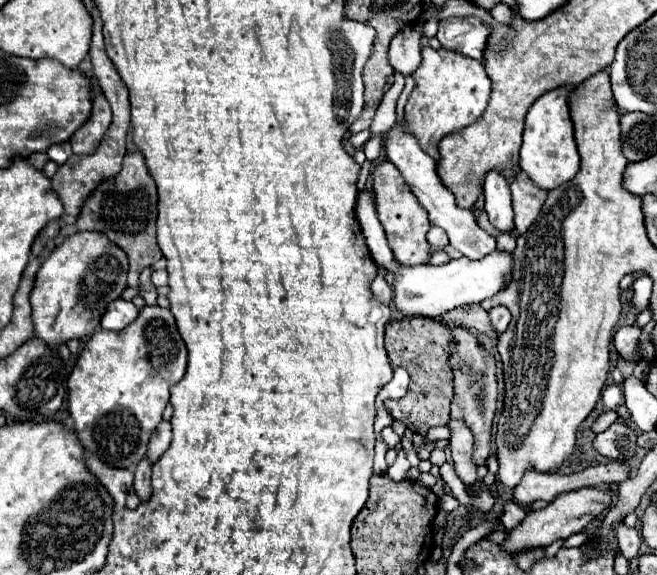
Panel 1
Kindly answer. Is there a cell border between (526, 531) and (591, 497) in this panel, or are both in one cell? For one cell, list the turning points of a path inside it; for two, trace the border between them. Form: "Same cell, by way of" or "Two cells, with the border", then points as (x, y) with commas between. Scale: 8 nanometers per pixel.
Same cell, by way of (538, 524)

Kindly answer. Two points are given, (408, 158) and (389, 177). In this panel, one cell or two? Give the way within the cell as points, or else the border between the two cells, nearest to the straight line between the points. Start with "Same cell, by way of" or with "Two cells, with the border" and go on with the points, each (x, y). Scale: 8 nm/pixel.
Two cells, with the border (384, 158), (389, 159), (394, 164), (394, 167), (403, 175), (403, 180), (411, 187), (411, 192), (415, 194), (419, 204), (427, 211), (432, 225)

